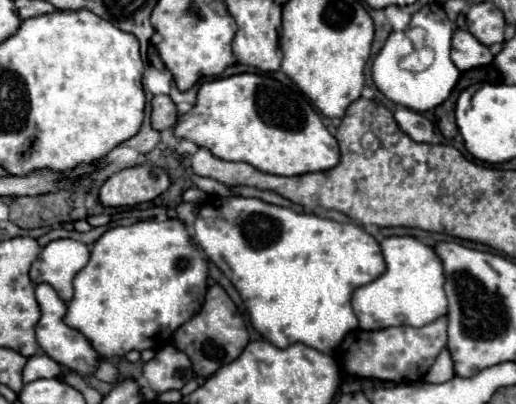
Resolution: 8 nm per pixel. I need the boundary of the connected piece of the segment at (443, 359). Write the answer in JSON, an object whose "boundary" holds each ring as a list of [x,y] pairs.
{"boundary":[[[442,349],[440,355],[436,357],[436,361],[432,363],[432,367],[428,369],[424,381],[426,383],[444,383],[444,381],[448,381],[452,377],[454,377],[454,369],[452,369],[450,353],[446,349]]]}

